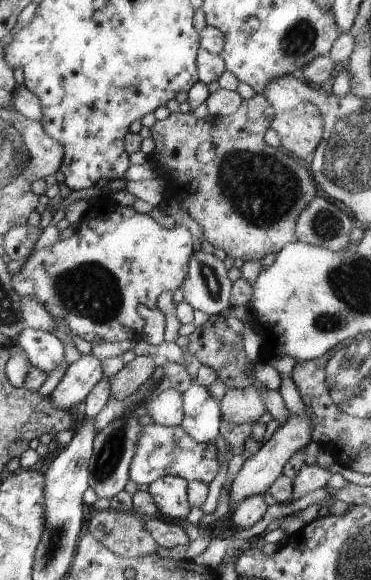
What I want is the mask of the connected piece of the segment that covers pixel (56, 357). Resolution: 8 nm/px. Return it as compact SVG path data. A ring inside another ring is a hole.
M25 327L16 343L23 349L31 365L47 374L65 359L65 345L51 333Z

